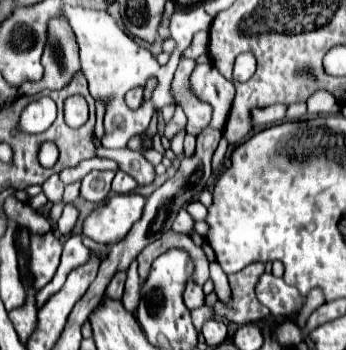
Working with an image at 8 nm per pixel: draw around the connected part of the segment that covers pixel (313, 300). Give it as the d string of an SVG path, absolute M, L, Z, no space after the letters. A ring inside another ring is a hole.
M312 289L310 293L308 293L308 299L306 299L306 305L304 305L304 309L300 311L300 313L296 317L297 325L302 328L302 317L308 318L310 313L314 311L314 309L318 309L320 305L324 305L326 303L326 299L324 299L324 293L320 291L320 289Z

